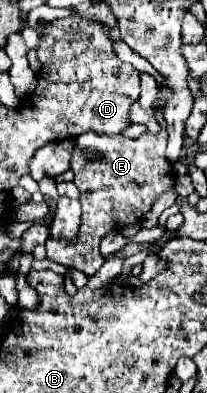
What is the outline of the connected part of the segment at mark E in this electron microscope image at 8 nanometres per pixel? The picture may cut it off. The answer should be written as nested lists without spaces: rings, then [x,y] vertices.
[[[166,130],[160,134],[144,134],[138,142],[126,136],[118,138],[98,138],[98,134],[80,134],[76,138],[70,168],[74,172],[74,184],[80,190],[82,202],[82,226],[74,246],[68,246],[64,240],[48,238],[46,250],[48,258],[82,270],[86,276],[102,266],[102,256],[98,256],[98,244],[102,236],[114,228],[124,228],[126,224],[138,222],[154,204],[154,200],[174,184],[172,164],[166,160]]]

